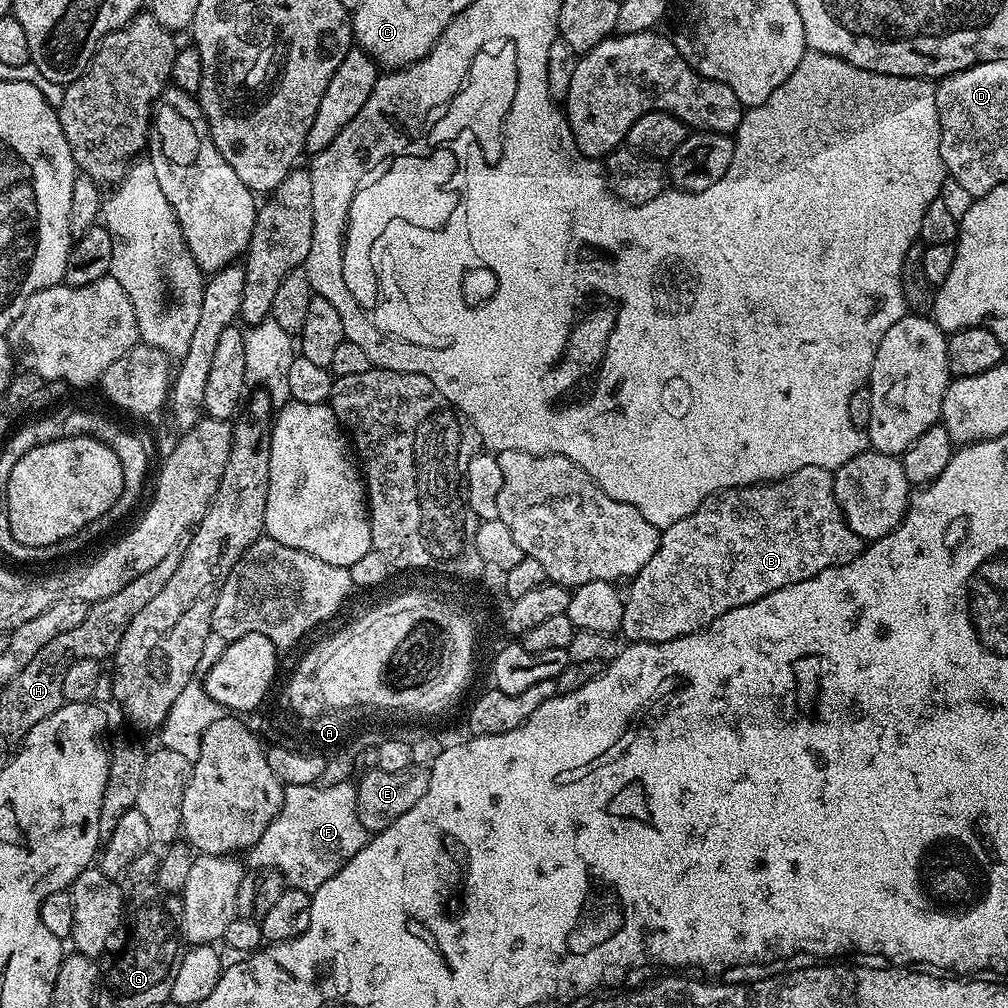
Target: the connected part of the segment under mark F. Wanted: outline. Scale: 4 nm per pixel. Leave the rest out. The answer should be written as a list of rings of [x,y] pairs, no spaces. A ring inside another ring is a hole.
[[[351,781],[330,787],[322,787],[317,783],[306,786],[285,785],[283,802],[278,814],[255,846],[249,849],[247,857],[249,860],[246,862],[251,869],[276,869],[282,873],[289,887],[311,894],[324,882],[329,881],[354,854],[358,854],[369,839],[370,834],[358,818],[356,787]]]

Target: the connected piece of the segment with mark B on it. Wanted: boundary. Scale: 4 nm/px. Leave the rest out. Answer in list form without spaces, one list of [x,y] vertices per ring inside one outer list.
[[[802,466],[802,470],[794,470],[794,474],[781,480],[753,484],[751,488],[728,488],[707,496],[694,514],[663,529],[654,558],[627,585],[620,623],[623,639],[638,644],[661,644],[697,632],[738,606],[758,602],[758,598],[766,598],[774,590],[814,578],[822,570],[858,558],[866,544],[844,521],[834,498],[832,477],[827,468]]]

